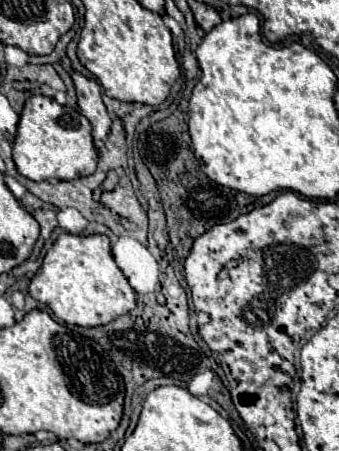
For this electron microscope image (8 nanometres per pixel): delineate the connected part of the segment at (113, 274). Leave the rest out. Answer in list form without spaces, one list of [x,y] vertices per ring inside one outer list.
[[[68,232],[60,234],[58,240],[52,244],[52,248],[46,252],[40,270],[30,280],[28,294],[34,300],[46,304],[60,322],[74,326],[102,326],[134,310],[136,306],[136,292],[126,280],[126,276],[122,274],[122,270],[118,268],[118,264],[114,262],[110,238],[106,234],[90,234],[90,236],[68,234]]]

